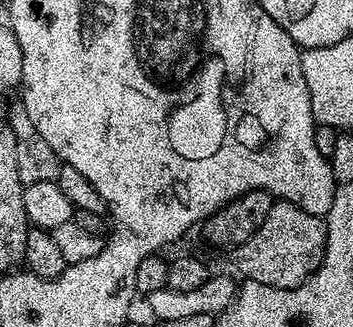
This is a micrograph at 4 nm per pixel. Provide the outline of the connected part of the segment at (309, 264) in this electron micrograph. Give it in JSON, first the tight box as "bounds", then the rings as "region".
{"bounds":[233,200,326,289],"region":[[[275,200],[272,211],[268,211],[268,219],[264,219],[260,231],[248,239],[248,243],[238,246],[233,250],[234,265],[243,274],[245,280],[264,283],[268,287],[277,289],[295,289],[310,280],[311,275],[322,266],[326,254],[326,222],[321,217],[312,215],[300,207],[287,201]]]}

